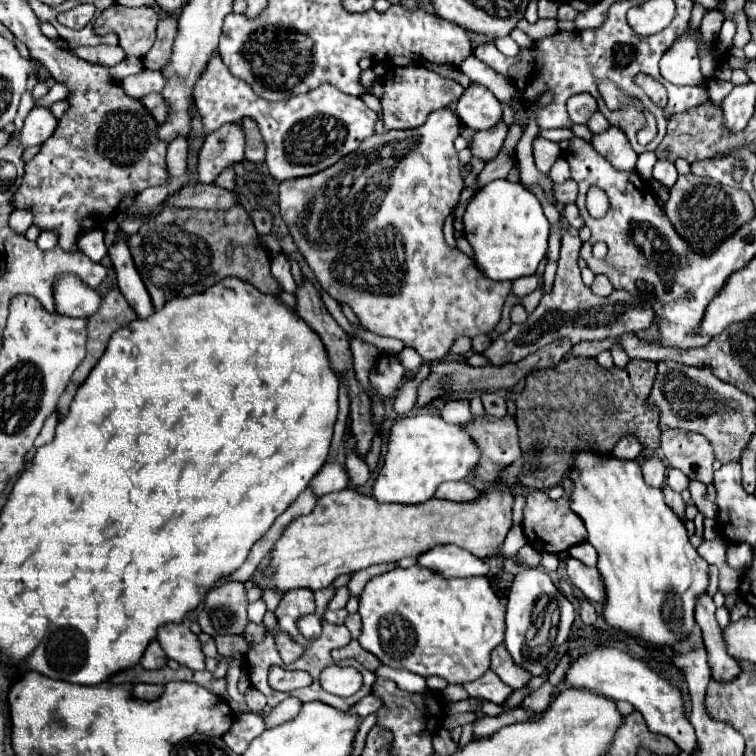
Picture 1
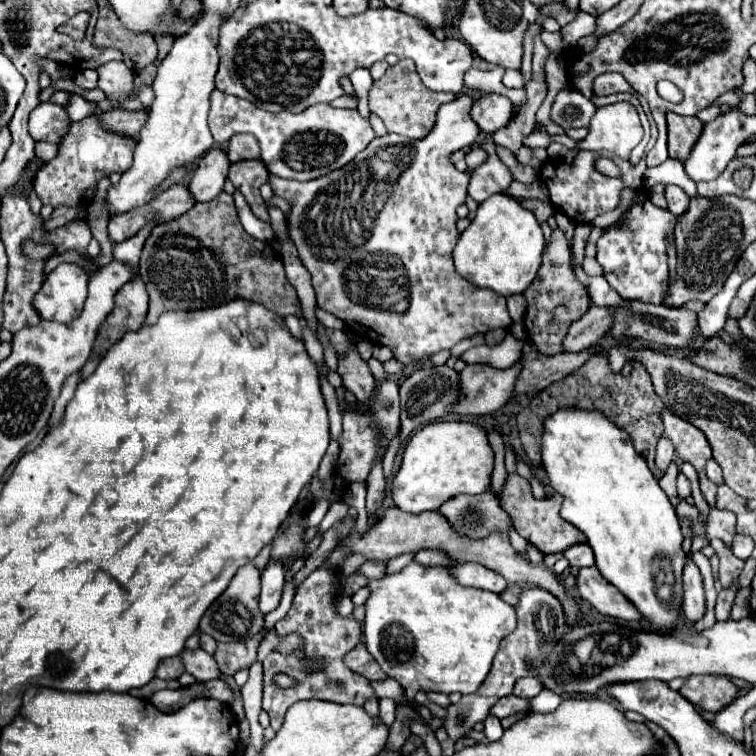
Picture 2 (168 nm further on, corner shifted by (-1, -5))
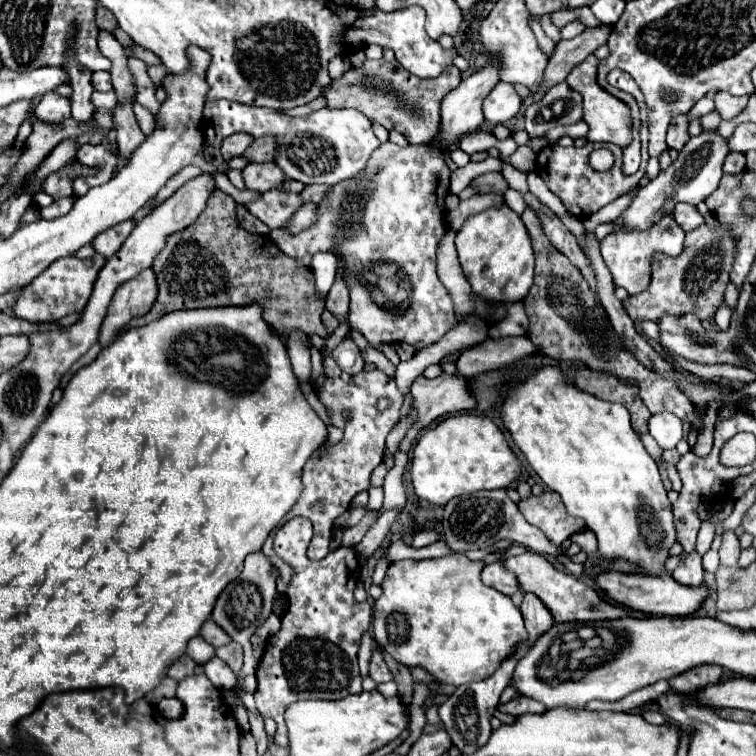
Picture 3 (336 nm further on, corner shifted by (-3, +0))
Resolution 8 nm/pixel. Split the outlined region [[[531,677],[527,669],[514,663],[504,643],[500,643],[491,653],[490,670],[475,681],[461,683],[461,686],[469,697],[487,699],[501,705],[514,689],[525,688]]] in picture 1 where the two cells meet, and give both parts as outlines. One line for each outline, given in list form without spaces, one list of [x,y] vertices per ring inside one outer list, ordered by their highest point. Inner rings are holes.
[[[504,643],[498,644],[493,649],[490,670],[497,673],[500,680],[513,690],[525,688],[533,677],[527,669],[514,663]]]
[[[491,670],[475,681],[461,683],[461,686],[467,691],[469,697],[487,699],[496,705],[505,703],[507,697],[513,692],[513,689],[505,685],[498,674]]]

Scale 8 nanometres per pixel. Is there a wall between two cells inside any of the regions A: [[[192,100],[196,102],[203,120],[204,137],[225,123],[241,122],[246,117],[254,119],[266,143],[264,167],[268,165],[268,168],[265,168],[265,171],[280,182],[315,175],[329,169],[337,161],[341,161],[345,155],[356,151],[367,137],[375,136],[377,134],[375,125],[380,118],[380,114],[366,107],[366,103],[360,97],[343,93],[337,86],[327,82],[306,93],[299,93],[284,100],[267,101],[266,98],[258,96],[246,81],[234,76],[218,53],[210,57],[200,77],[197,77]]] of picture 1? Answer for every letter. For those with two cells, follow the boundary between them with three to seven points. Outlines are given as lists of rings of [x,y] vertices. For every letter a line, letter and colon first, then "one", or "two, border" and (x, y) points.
A: one

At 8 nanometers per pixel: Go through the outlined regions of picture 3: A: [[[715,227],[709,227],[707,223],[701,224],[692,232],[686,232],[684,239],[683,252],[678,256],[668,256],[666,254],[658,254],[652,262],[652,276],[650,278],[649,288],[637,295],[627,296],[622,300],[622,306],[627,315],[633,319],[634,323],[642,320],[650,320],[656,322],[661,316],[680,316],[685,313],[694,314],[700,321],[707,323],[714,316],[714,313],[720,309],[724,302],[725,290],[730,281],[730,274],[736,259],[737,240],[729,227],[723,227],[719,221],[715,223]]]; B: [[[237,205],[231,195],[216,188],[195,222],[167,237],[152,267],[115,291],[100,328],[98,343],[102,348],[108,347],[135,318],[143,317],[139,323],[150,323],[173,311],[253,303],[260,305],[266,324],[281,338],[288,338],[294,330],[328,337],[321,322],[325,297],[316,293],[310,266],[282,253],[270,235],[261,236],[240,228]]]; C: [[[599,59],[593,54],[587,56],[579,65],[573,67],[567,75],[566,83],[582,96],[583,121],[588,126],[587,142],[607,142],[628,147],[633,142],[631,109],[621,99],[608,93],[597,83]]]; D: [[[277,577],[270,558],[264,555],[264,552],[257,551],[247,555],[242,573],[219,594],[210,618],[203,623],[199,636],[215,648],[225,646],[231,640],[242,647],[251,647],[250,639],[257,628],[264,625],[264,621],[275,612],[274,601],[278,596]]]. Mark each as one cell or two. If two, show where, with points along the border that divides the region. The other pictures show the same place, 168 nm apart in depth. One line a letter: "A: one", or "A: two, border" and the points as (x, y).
A: one
B: two, border (150, 269), (153, 271), (156, 280), (157, 294), (150, 309), (143, 317)
C: one
D: two, border (209, 618), (220, 628), (231, 639)

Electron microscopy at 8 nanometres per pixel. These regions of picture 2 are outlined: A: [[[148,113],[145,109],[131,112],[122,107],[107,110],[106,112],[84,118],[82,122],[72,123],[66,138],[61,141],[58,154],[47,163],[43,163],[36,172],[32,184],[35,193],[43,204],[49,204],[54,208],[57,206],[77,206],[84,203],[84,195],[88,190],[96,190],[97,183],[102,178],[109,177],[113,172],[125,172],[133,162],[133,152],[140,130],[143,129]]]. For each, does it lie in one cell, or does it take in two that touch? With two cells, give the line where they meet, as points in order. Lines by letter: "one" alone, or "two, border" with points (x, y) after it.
A: two, border (99, 114), (99, 122), (104, 129), (115, 133), (129, 134), (136, 138)

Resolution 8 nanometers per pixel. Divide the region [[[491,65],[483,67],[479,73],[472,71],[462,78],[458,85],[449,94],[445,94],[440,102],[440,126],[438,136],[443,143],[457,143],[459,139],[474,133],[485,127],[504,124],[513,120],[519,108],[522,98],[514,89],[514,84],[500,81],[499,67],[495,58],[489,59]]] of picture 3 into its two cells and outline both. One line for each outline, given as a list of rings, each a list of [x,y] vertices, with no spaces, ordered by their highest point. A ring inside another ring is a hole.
[[[495,58],[489,59],[491,65],[483,67],[479,73],[472,71],[467,73],[462,78],[461,84],[458,85],[449,94],[445,94],[440,102],[440,126],[438,136],[443,143],[457,143],[459,139],[483,129],[486,125],[486,120],[483,116],[482,104],[483,100],[491,93],[495,85],[500,82],[499,67]]]
[[[500,81],[483,100],[482,111],[487,125],[495,126],[513,120],[522,98],[514,89],[514,84]]]

